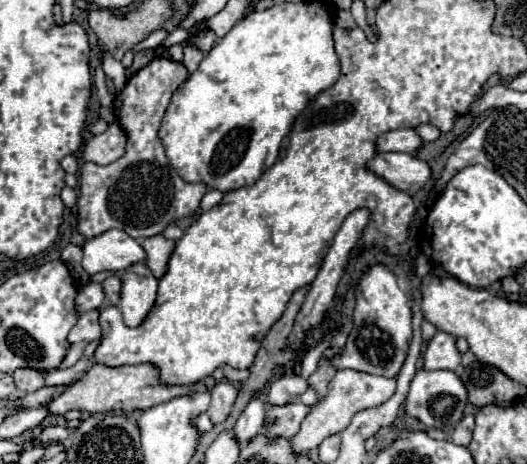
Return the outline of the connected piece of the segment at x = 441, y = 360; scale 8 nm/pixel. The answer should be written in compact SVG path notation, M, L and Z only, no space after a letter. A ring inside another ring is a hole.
M437 332L425 350L427 370L455 370L461 364L457 338L449 332Z

